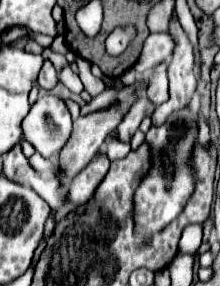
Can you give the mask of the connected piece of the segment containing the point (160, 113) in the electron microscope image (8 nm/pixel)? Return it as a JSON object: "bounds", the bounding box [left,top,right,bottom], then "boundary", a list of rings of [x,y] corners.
{"bounds":[153,16,197,126],"boundary":[[[175,16],[169,22],[169,36],[175,42],[173,56],[169,62],[169,100],[163,102],[155,110],[155,114],[153,114],[155,126],[161,126],[171,112],[189,106],[191,96],[197,86],[197,78],[193,72],[193,64],[195,64],[193,44],[189,42],[187,34],[183,32],[183,28]]]}

